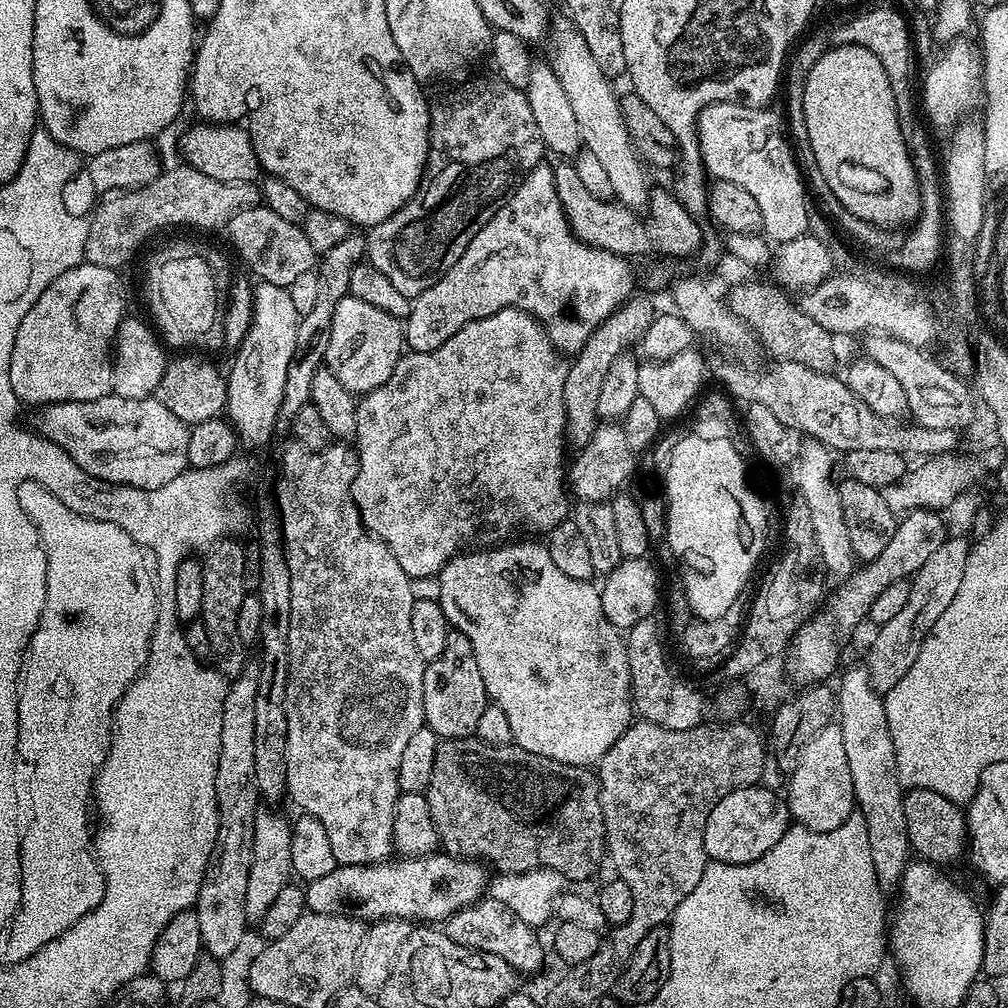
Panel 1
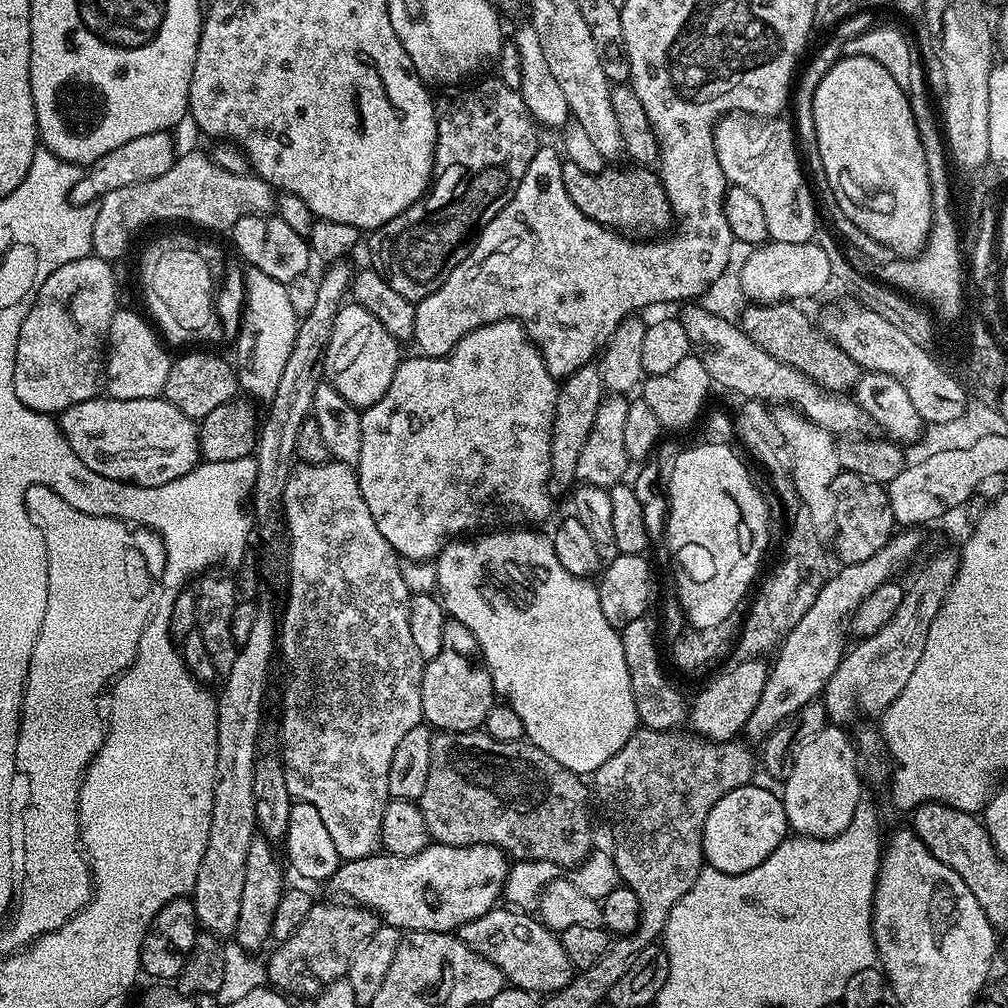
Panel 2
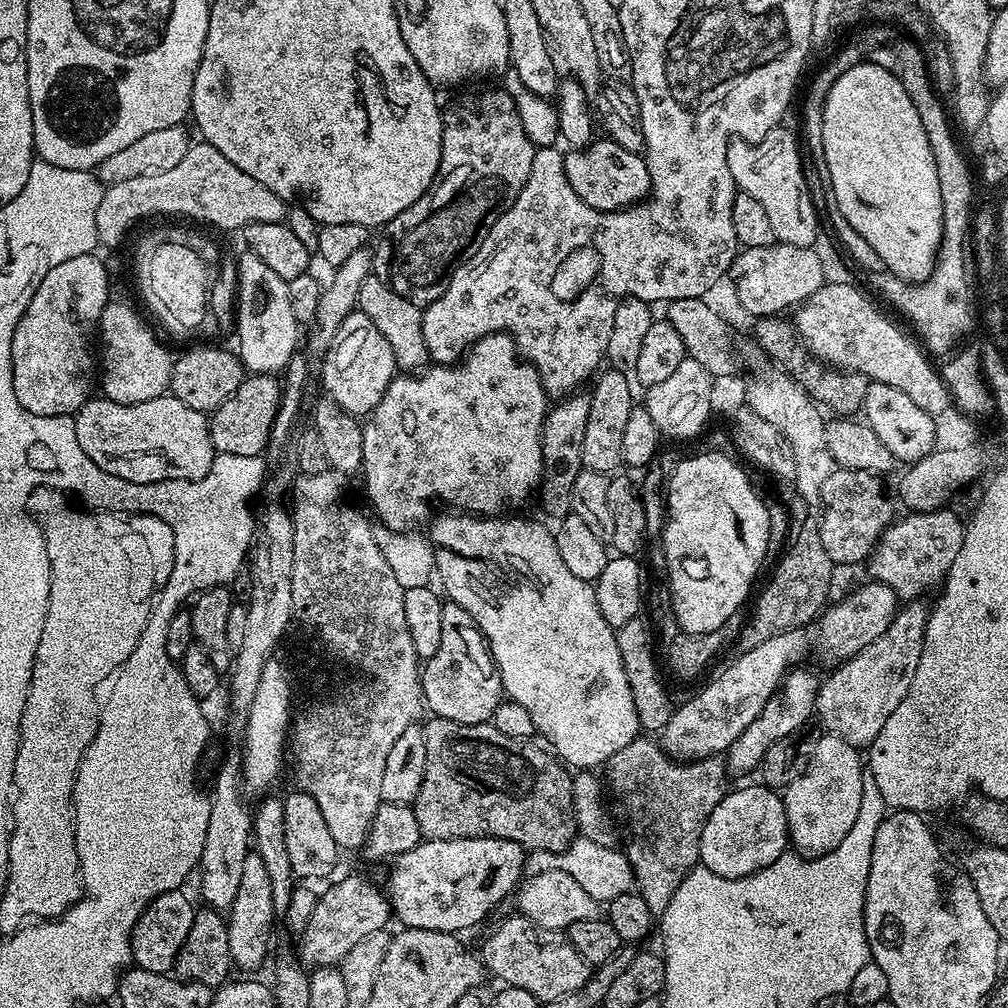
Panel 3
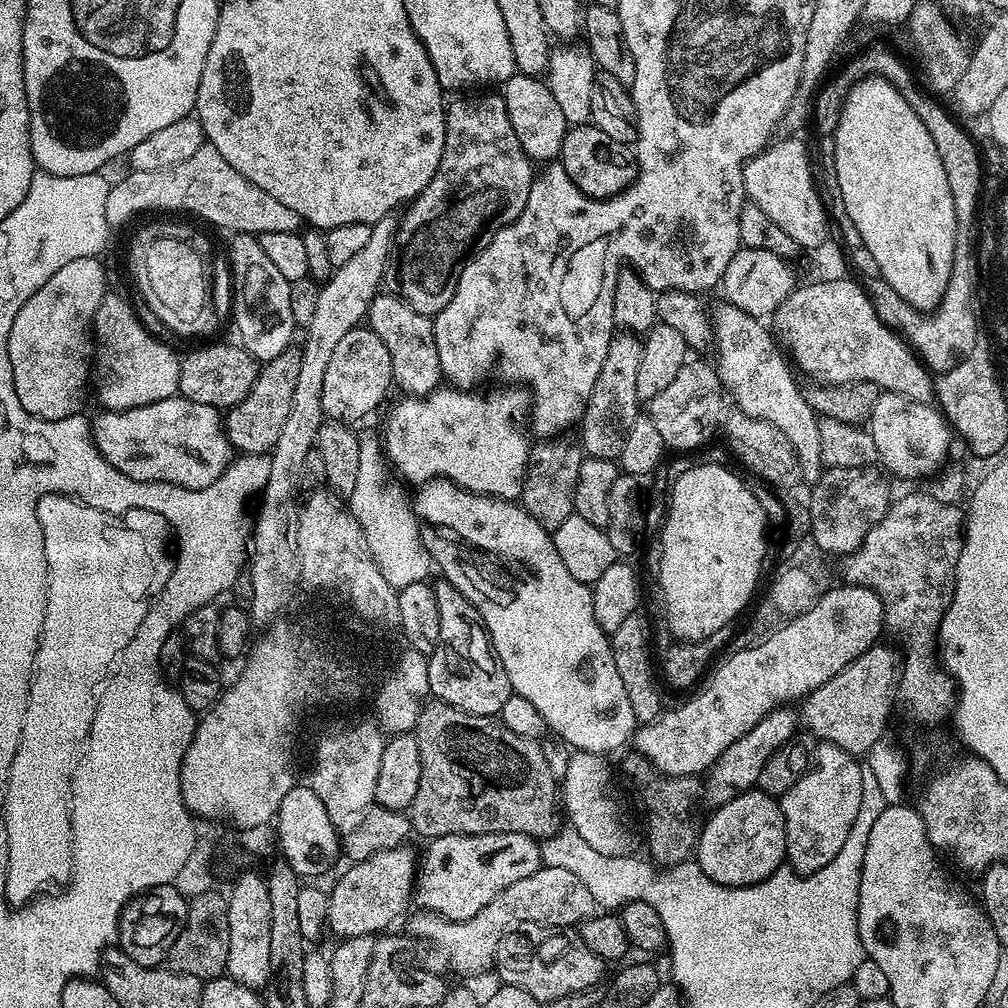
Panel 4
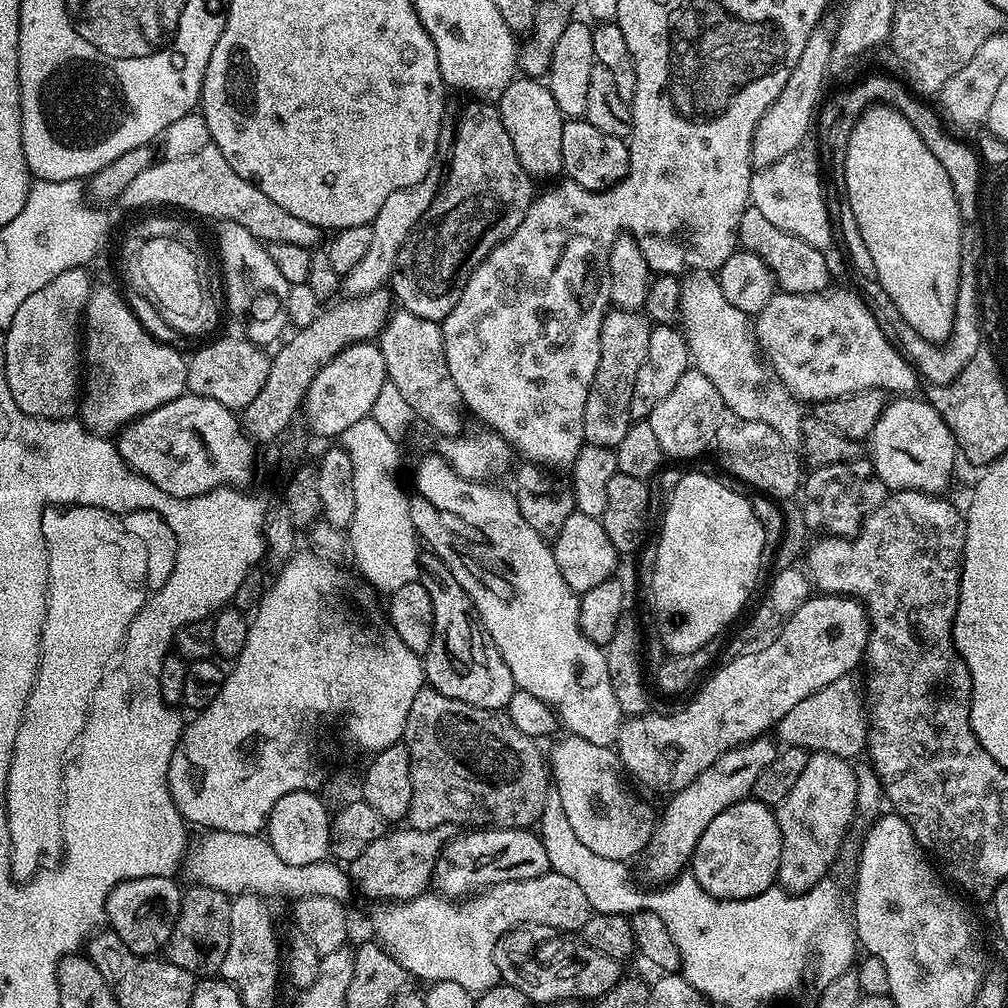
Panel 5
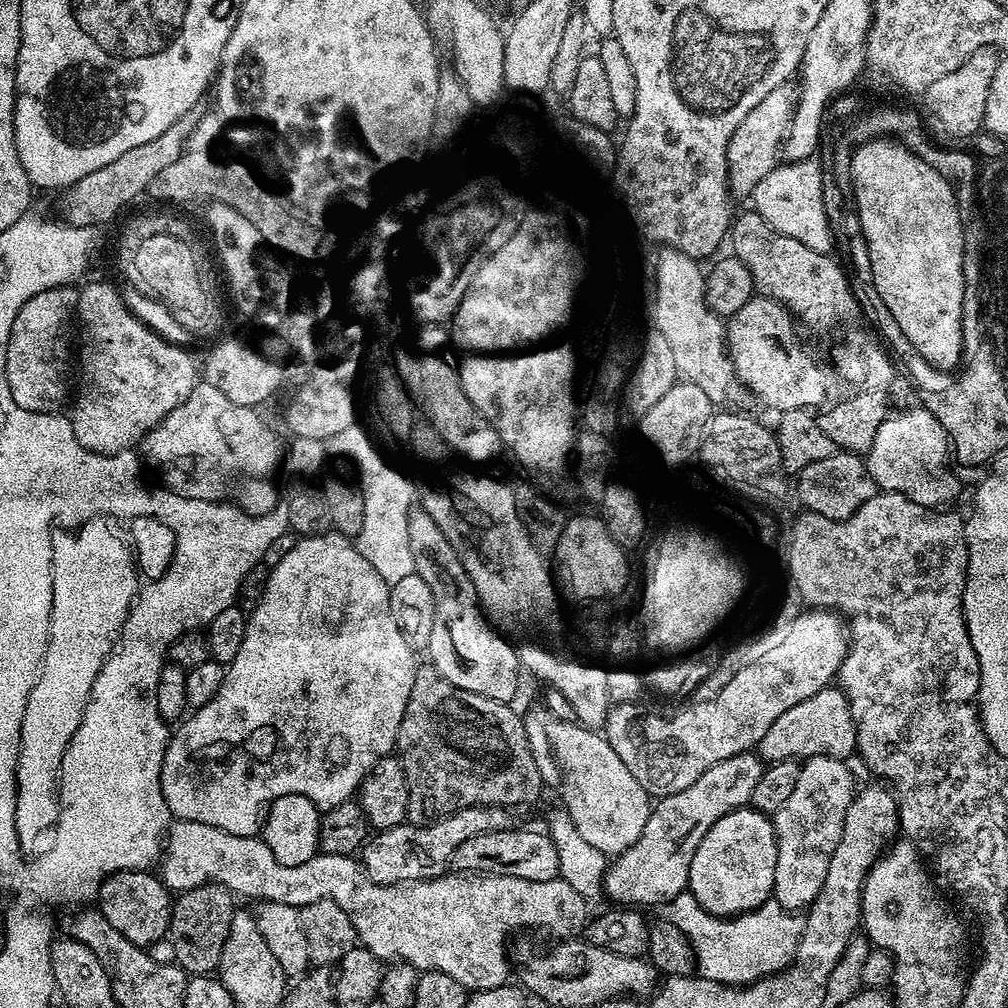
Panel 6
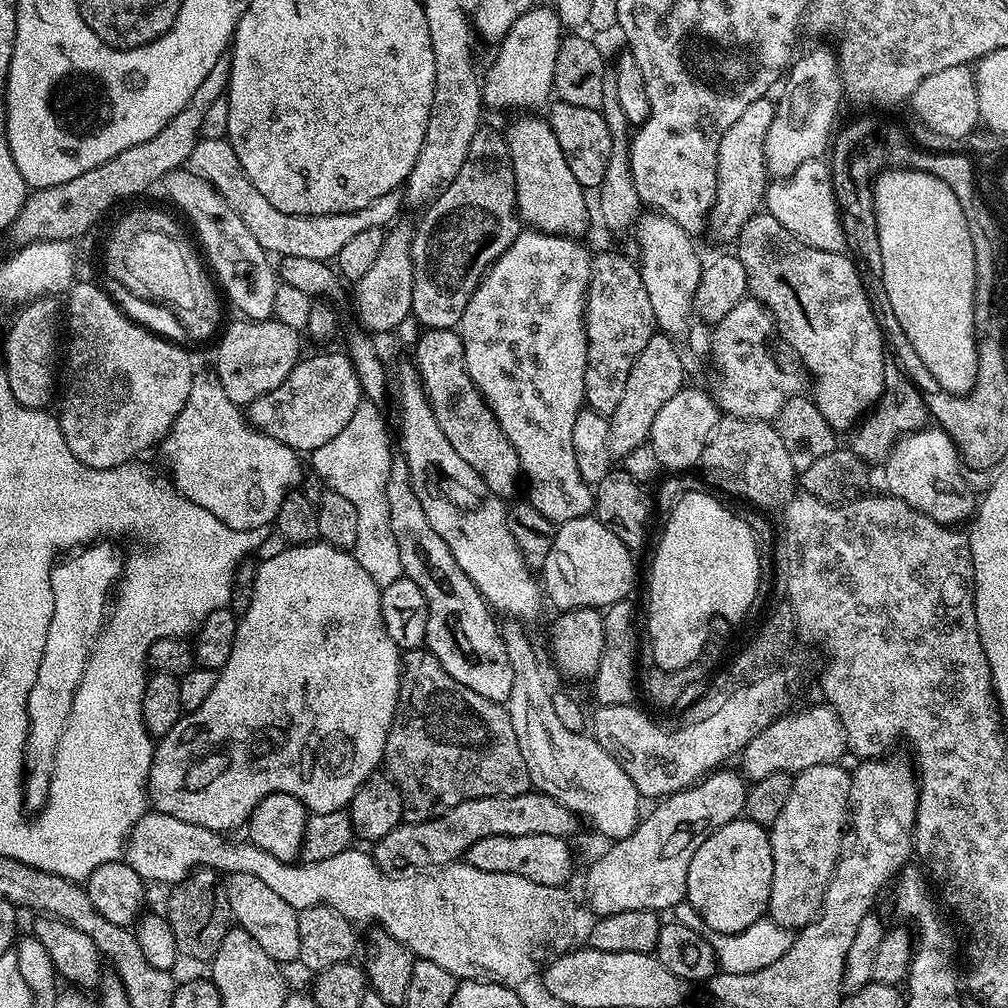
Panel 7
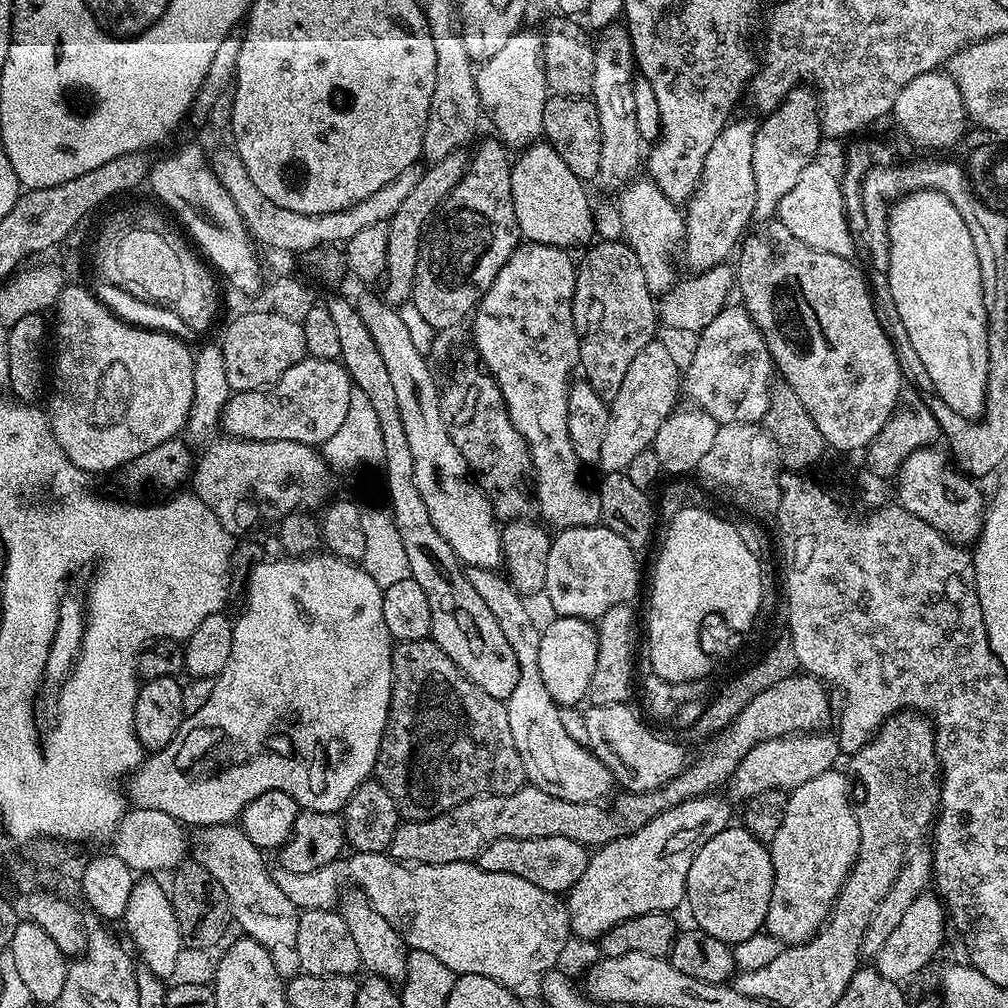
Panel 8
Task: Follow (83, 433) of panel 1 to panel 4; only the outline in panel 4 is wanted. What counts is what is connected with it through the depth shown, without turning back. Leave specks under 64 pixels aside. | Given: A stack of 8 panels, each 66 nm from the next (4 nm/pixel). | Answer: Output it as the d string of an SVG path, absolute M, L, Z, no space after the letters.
M179 394L150 402L146 406L138 406L121 412L107 410L97 411L96 417L91 417L90 427L92 441L110 466L122 470L130 480L142 482L170 482L174 486L183 488L205 488L210 486L223 474L228 465L233 463L234 449L228 441L228 433L224 430L221 409L203 404L202 402L190 402L185 396Z

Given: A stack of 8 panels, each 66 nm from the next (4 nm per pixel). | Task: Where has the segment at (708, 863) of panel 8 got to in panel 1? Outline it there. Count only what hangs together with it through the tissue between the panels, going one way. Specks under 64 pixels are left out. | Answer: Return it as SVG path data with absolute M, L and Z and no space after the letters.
M763 786L739 788L710 810L710 818L706 818L706 834L704 845L709 861L717 860L727 864L745 864L754 862L766 854L786 834L790 826L788 805L783 795L777 794Z

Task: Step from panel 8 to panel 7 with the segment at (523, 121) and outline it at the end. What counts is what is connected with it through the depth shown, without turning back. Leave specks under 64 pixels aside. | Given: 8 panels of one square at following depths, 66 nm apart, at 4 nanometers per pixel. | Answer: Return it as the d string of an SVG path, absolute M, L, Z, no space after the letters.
M533 6L519 16L499 41L499 50L491 64L488 74L483 77L481 97L483 103L490 106L506 106L508 108L522 108L518 110L538 110L550 96L552 96L555 84L553 74L556 72L557 54L560 53L560 42L564 36L564 27L553 7L544 8Z

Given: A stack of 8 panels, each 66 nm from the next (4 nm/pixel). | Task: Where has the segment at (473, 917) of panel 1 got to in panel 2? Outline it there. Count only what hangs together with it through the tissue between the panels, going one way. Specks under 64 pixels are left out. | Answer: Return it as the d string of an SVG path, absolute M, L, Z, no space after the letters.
M497 906L466 922L458 929L458 935L467 948L474 950L474 954L494 962L509 985L525 988L533 994L551 994L570 983L574 969L566 958L566 950L562 950L559 935L547 924L527 914L524 910Z

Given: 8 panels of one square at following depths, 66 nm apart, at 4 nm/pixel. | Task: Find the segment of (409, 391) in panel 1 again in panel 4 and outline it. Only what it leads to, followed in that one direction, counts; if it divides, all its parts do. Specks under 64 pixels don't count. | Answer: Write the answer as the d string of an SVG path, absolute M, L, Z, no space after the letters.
M438 386L428 396L405 395L388 412L382 431L382 455L392 468L411 486L427 480L449 480L467 492L478 496L497 496L500 500L515 501L520 485L528 472L530 451L530 396L523 387L504 386L489 392L465 390L455 386Z

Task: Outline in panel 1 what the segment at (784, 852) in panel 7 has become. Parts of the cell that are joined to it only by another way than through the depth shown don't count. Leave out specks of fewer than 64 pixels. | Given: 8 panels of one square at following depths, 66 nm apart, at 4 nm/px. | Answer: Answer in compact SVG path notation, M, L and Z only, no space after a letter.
M839 723L827 724L802 746L798 766L787 777L786 803L789 817L795 823L819 832L838 830L856 808L854 782L850 779L850 765Z

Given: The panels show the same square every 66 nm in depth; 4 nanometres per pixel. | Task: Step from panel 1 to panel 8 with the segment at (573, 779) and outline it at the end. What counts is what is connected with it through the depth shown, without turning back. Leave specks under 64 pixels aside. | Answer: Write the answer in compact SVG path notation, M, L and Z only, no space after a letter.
M402 640L392 650L392 697L386 730L378 750L375 779L394 798L405 821L429 820L464 800L491 794L514 794L525 787L522 758L510 732L505 701L490 698L486 690L474 686L446 654L432 641Z

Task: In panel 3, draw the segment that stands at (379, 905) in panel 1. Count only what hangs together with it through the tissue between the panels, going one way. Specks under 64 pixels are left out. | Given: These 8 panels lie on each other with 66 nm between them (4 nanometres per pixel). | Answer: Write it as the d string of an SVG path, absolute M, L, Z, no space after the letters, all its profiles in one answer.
M479 836L478 838L450 838L449 840L421 839L414 850L395 857L391 865L392 873L388 876L386 895L390 912L406 928L422 930L438 930L464 934L467 928L480 924L487 918L508 895L521 883L524 873L526 849L518 842L510 842L506 838Z

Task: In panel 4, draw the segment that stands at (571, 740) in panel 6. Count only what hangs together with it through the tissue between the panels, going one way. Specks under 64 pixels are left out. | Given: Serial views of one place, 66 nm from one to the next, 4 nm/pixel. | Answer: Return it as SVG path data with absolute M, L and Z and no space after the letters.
M593 752L572 754L566 770L562 772L560 798L566 810L569 827L578 831L582 840L604 857L629 856L634 851L634 836L622 826L618 806L610 796L610 770L603 755Z

